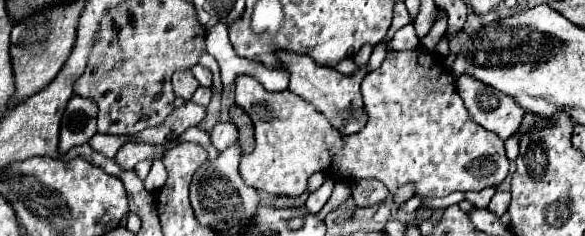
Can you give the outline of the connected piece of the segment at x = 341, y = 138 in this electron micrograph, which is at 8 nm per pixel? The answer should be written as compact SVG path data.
M417 47L409 51L391 51L391 55L387 53L381 67L363 77L361 95L367 123L359 133L343 135L325 119L323 113L315 111L309 103L303 103L289 89L269 93L249 75L235 77L235 103L251 117L255 125L255 151L241 155L241 179L257 191L299 197L305 193L307 179L319 171L343 183L377 179L385 183L391 195L405 185L413 185L415 195L425 201L445 197L453 191L481 191L485 187L497 187L507 177L509 159L505 157L503 141L495 133L485 131L469 119L463 99L455 89L453 73L445 69L431 51Z

